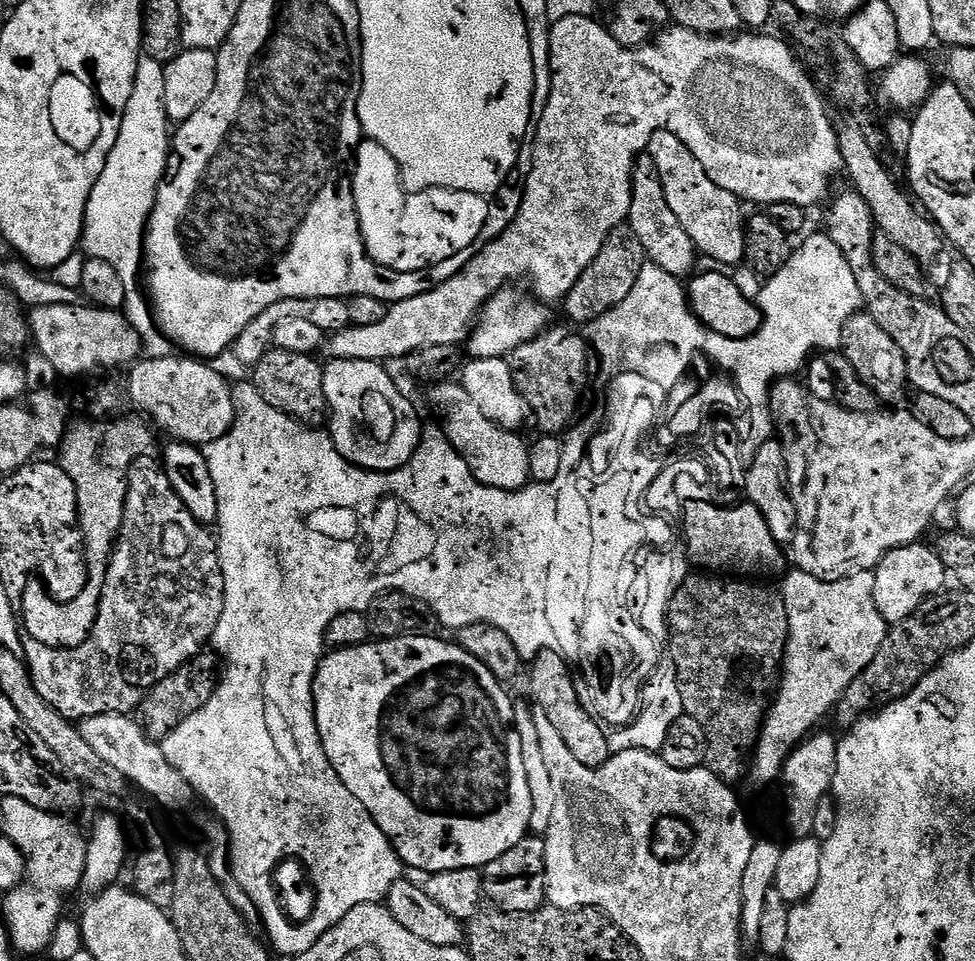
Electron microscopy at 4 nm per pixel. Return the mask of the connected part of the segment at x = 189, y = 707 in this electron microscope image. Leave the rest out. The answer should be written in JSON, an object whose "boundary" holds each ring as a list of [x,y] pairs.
{"boundary":[[[208,650],[188,664],[183,664],[177,672],[170,674],[162,682],[158,682],[158,686],[151,688],[146,699],[136,709],[134,719],[146,734],[146,738],[162,742],[170,734],[174,734],[174,730],[178,730],[182,722],[198,714],[198,710],[202,710],[210,702],[217,685],[218,657],[215,651]]]}

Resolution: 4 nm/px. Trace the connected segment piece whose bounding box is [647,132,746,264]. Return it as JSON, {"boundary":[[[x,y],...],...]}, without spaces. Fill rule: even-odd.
{"boundary":[[[656,132],[648,143],[647,155],[654,158],[654,166],[658,166],[658,178],[662,178],[662,190],[666,190],[666,202],[670,210],[674,210],[674,218],[682,222],[682,230],[690,234],[697,253],[701,257],[709,256],[720,264],[736,264],[745,259],[744,255],[744,234],[746,231],[746,216],[740,213],[742,202],[730,190],[722,190],[722,186],[715,184],[702,170],[702,162],[690,154],[690,150],[674,134],[669,132]]]}

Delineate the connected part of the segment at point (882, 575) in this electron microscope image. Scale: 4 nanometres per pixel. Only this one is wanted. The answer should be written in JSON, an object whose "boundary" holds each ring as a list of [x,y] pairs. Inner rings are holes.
{"boundary":[[[924,542],[907,544],[901,548],[895,548],[885,554],[880,559],[875,569],[874,578],[874,602],[882,614],[882,618],[887,620],[889,625],[900,624],[922,602],[928,597],[937,595],[945,591],[944,575],[946,569],[944,563],[940,560],[940,555],[936,553],[935,547],[924,545]]]}

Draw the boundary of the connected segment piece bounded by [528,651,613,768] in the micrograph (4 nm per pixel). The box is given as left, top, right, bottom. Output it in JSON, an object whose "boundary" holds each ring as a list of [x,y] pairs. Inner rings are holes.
{"boundary":[[[539,652],[531,660],[530,668],[532,673],[528,676],[528,684],[532,687],[531,703],[536,703],[538,711],[550,718],[550,726],[554,726],[562,742],[566,742],[566,750],[570,750],[570,754],[574,754],[582,766],[596,768],[606,763],[613,754],[608,744],[608,732],[597,720],[590,718],[590,714],[583,708],[575,689],[573,671],[565,657],[556,652]]]}

